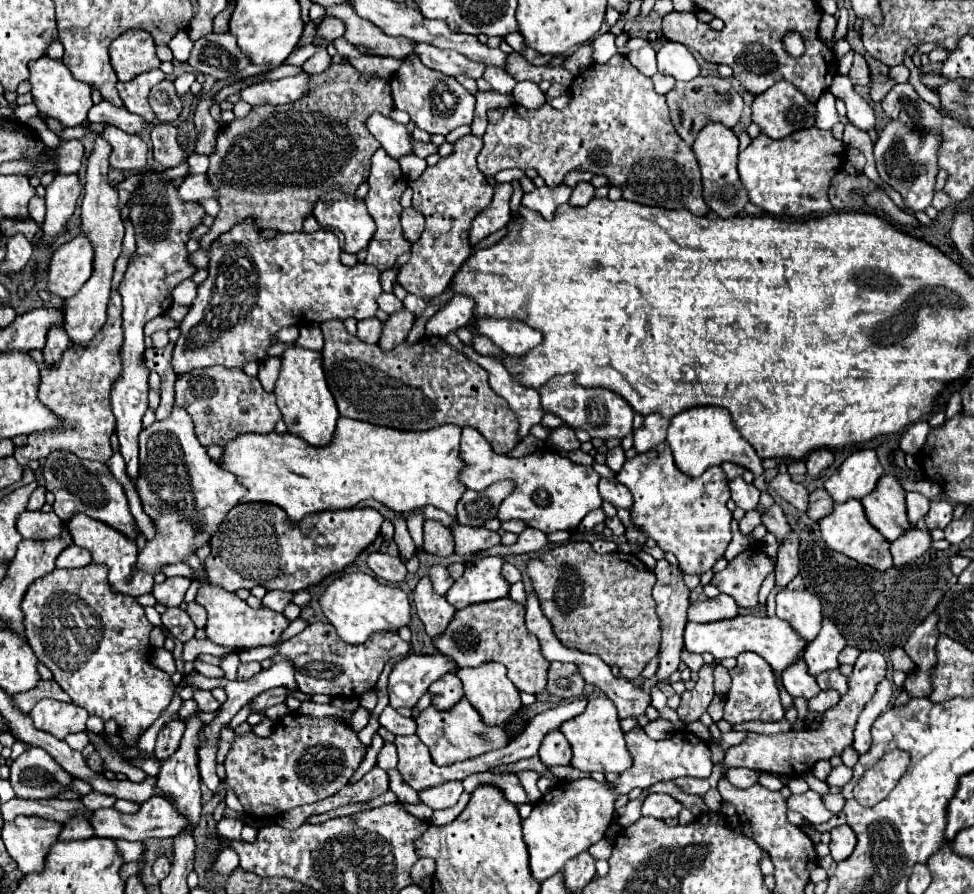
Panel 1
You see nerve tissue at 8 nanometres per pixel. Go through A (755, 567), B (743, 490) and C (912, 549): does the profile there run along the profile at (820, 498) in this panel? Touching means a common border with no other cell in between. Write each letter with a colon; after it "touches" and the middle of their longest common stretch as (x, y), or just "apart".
A: apart
B: apart
C: apart

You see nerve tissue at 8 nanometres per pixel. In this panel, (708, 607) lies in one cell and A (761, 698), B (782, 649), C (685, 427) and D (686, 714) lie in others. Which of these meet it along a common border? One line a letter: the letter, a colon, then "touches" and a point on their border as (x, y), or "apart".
A: apart
B: touches (713, 621)
C: apart
D: apart

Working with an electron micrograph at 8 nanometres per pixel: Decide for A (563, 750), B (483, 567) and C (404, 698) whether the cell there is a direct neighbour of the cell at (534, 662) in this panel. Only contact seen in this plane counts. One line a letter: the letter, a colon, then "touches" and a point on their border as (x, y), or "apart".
A: apart
B: touches (482, 602)
C: touches (448, 656)

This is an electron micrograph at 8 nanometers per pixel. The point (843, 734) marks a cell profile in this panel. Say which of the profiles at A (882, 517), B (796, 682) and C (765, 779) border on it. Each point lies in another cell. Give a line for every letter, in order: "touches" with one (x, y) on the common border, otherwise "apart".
A: apart
B: apart
C: touches (770, 772)

